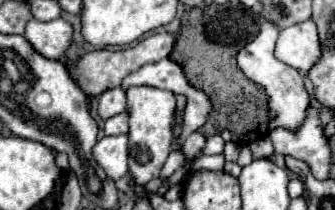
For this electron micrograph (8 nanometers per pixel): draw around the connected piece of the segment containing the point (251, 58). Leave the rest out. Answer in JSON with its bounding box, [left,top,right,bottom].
[237,20,311,130]

